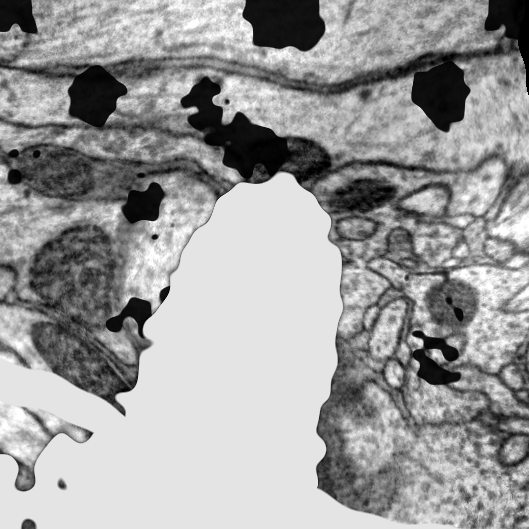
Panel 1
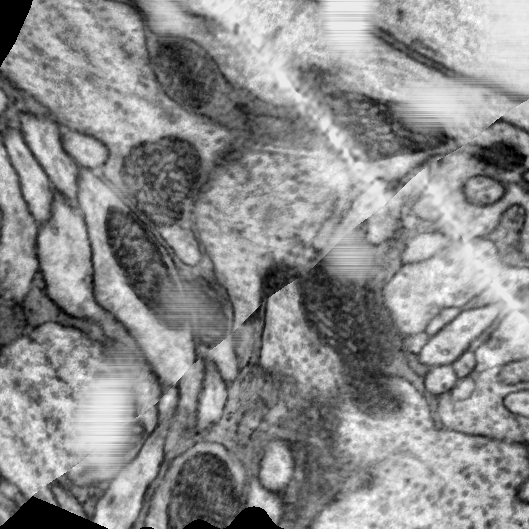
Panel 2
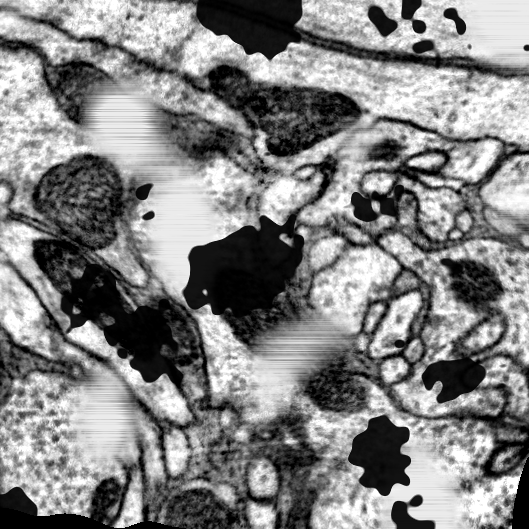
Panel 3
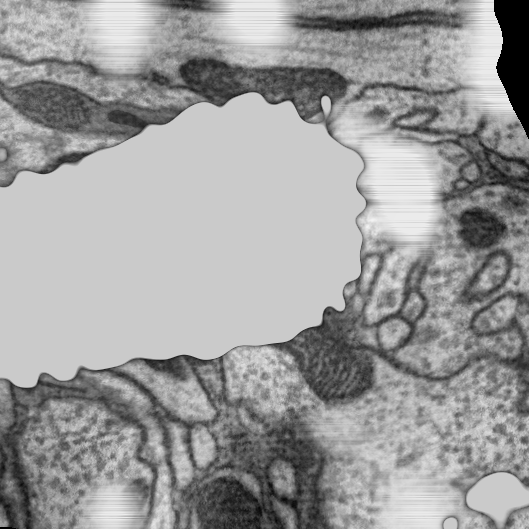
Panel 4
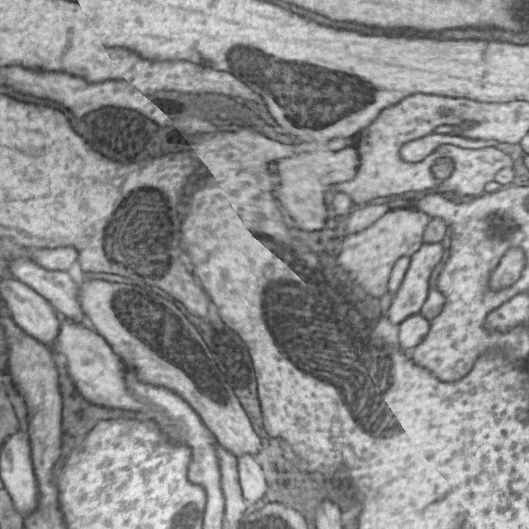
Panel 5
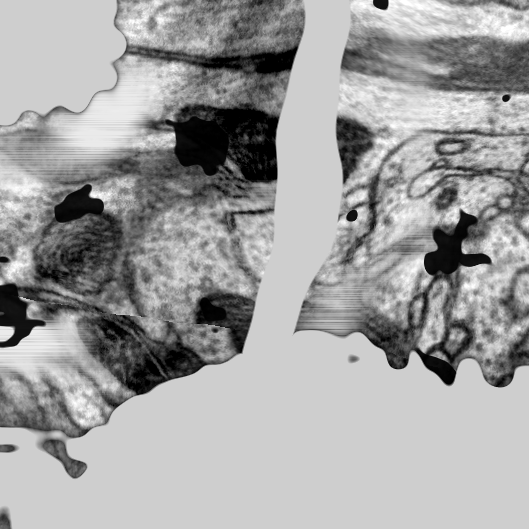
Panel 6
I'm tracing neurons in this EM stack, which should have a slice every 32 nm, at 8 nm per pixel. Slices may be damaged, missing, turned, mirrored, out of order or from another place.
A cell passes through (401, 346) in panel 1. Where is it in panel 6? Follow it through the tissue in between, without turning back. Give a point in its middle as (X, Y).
(456, 339)

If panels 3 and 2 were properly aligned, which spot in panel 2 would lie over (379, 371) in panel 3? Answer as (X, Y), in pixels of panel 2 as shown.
(427, 378)

